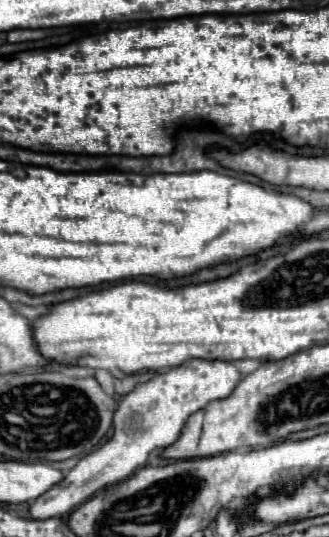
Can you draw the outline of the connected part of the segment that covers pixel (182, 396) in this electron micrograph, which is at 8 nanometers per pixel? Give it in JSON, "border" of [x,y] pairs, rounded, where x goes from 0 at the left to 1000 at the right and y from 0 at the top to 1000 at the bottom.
{"border":[[[578,669],[535,687],[492,691],[456,709],[413,717],[365,743],[359,765],[347,773],[347,814],[304,836],[249,851],[237,866],[201,881],[195,896],[116,926],[116,933],[91,940],[85,963],[109,970],[146,963],[201,963],[286,918],[389,892],[413,873],[444,866],[444,855],[468,836],[498,836],[541,821],[584,769],[620,762],[638,747],[699,739],[729,713],[729,702],[736,695],[699,672]]]}

